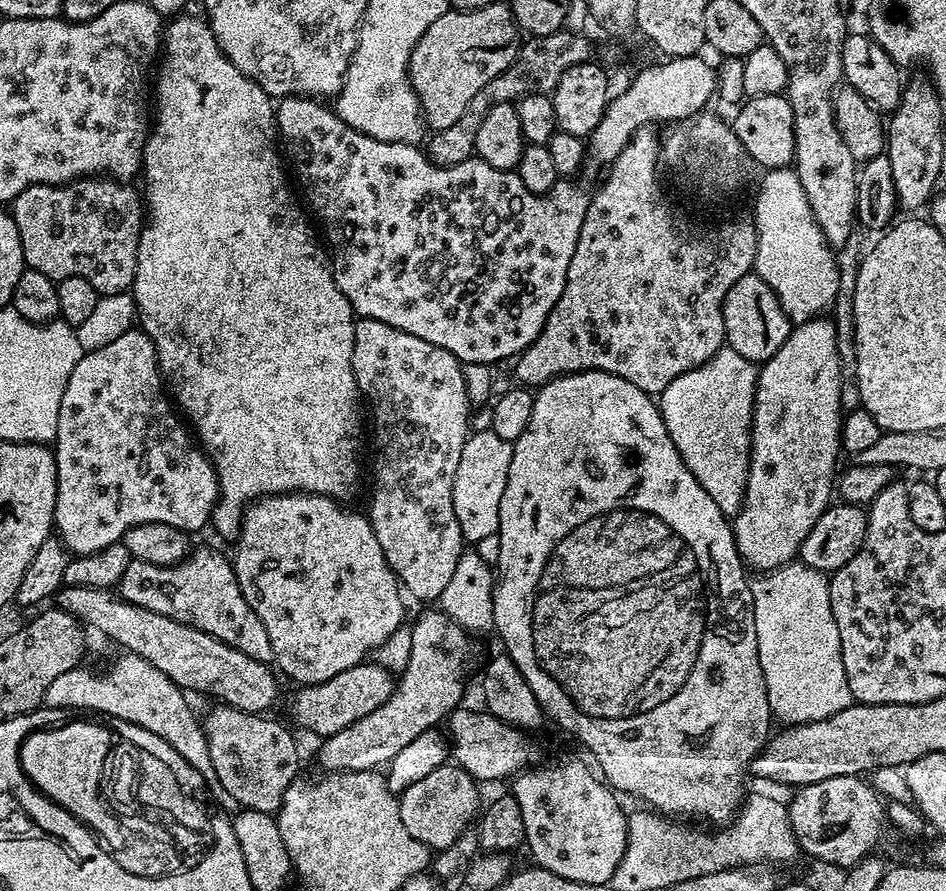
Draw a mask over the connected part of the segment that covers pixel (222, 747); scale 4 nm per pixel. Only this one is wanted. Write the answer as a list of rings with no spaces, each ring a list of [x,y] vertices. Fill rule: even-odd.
[[[228,704],[215,706],[208,713],[203,713],[202,723],[206,742],[210,750],[210,762],[214,762],[214,770],[230,790],[231,796],[236,800],[241,809],[249,808],[259,812],[275,813],[280,807],[284,792],[297,779],[300,768],[300,752],[296,749],[296,740],[276,720],[267,720],[269,717],[255,712],[243,712],[231,708]]]

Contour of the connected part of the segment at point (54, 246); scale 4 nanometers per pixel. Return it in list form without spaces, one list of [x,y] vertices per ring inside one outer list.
[[[81,178],[70,184],[35,184],[22,190],[11,201],[10,211],[18,226],[25,265],[57,282],[75,276],[86,278],[101,296],[129,291],[138,266],[140,229],[146,223],[141,193],[132,186],[111,178]]]

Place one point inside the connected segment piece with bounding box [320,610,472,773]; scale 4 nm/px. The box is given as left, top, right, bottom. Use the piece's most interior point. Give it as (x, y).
(428, 692)

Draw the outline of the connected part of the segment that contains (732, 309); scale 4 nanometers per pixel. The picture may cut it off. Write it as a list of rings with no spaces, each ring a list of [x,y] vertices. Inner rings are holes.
[[[755,274],[738,278],[738,282],[730,286],[722,306],[722,318],[727,347],[753,362],[769,360],[780,349],[782,342],[786,342],[794,327],[793,321],[782,310],[774,290],[770,290],[770,286],[766,286],[766,282]]]

